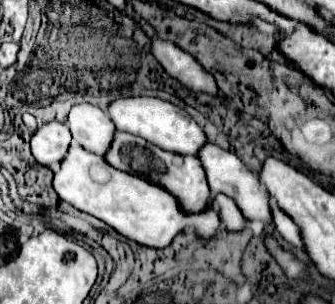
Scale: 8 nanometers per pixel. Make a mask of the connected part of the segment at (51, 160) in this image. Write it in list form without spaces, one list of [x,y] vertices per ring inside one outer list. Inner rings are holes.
[[[46,123],[32,137],[32,155],[44,167],[58,169],[58,163],[66,157],[72,135],[64,123]]]

